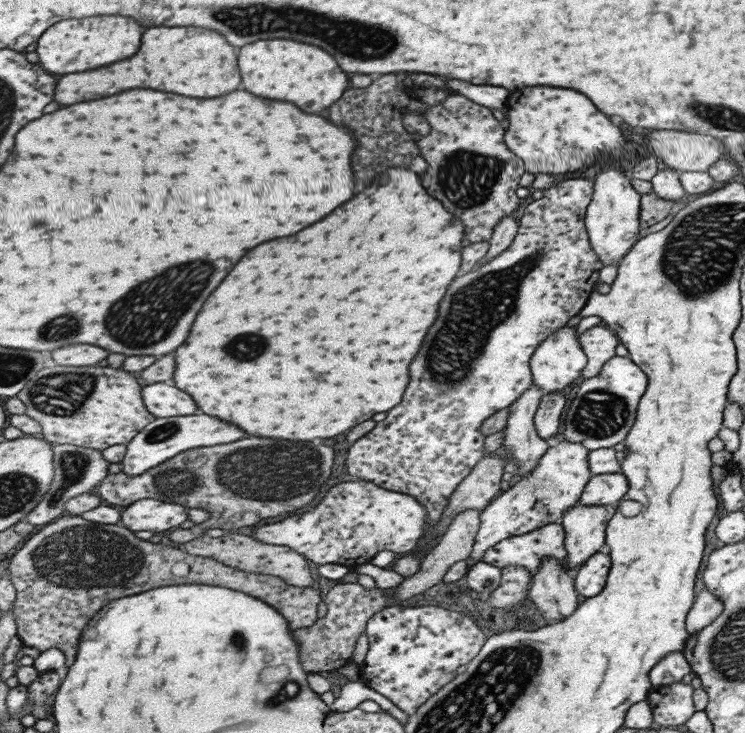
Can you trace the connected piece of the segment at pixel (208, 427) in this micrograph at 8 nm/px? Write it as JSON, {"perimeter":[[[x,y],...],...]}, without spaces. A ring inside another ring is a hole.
{"perimeter":[[[178,416],[170,418],[158,418],[147,424],[130,442],[127,444],[127,451],[125,452],[121,471],[123,473],[138,476],[143,472],[170,460],[178,453],[202,447],[202,446],[216,446],[216,444],[228,444],[228,442],[236,442],[240,438],[244,438],[246,432],[242,432],[240,428],[218,420],[214,416]]]}

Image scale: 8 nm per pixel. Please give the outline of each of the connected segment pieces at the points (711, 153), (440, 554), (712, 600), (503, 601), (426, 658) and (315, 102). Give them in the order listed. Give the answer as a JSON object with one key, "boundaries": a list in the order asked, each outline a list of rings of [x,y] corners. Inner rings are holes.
{"boundaries":[[[[652,131],[649,146],[661,165],[684,172],[707,172],[724,153],[717,138],[682,131]]],[[[468,509],[453,517],[452,524],[446,530],[445,535],[441,536],[439,543],[425,554],[420,570],[414,576],[404,579],[397,588],[394,588],[392,593],[395,599],[406,600],[418,594],[423,594],[426,590],[442,583],[444,575],[452,565],[470,557],[475,537],[481,526],[479,513],[474,509]]],[[[706,588],[695,598],[691,609],[688,611],[685,623],[686,630],[694,635],[704,627],[712,624],[721,615],[722,601],[716,598]]],[[[508,565],[501,569],[501,584],[490,594],[488,604],[492,608],[506,611],[529,597],[533,577],[523,566]]],[[[390,605],[370,618],[365,631],[369,649],[360,667],[361,680],[391,700],[409,716],[457,675],[456,668],[468,665],[480,652],[486,640],[483,628],[478,627],[470,617],[433,605],[420,607]]],[[[258,40],[254,44],[246,44],[240,48],[238,68],[244,90],[270,100],[292,102],[298,108],[306,108],[308,114],[332,106],[332,102],[336,102],[350,84],[348,76],[338,68],[336,60],[328,52],[296,40]]]]}

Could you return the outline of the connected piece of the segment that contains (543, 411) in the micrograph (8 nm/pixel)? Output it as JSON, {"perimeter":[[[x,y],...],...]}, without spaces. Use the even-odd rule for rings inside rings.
{"perimeter":[[[550,392],[541,398],[533,418],[537,435],[540,438],[548,440],[558,432],[560,416],[562,416],[562,410],[566,408],[565,404],[566,399],[560,392]]]}

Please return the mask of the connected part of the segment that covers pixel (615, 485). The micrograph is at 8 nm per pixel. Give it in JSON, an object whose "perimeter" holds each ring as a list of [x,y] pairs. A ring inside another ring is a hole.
{"perimeter":[[[622,473],[592,475],[584,487],[580,504],[586,506],[606,506],[623,501],[623,496],[628,492],[629,484]]]}

